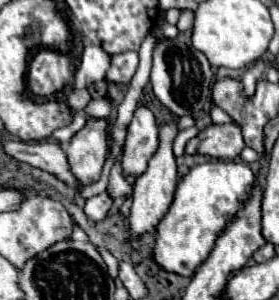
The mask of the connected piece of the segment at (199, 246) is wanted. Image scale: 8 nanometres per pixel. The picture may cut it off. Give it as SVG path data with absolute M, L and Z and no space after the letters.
M211 158L192 166L188 174L178 182L174 204L170 204L170 212L166 212L162 224L158 224L154 232L154 242L150 244L152 260L166 272L192 276L194 270L208 256L214 238L238 212L240 200L246 198L246 190L252 186L252 182L254 172L246 164L242 164L242 161Z

